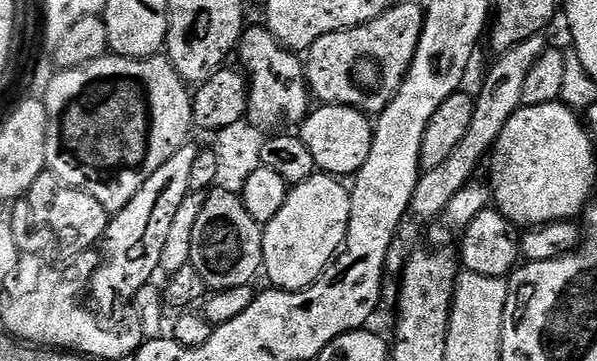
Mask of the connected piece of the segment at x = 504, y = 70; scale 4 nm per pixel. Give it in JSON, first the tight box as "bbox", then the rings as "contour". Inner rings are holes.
{"bbox":[409,34,549,224],"contour":[[[538,34],[494,59],[496,62],[492,64],[491,71],[475,98],[473,124],[469,124],[469,132],[465,132],[461,144],[457,144],[457,148],[449,152],[445,164],[437,164],[437,168],[420,173],[419,183],[411,197],[409,214],[412,219],[415,217],[425,224],[437,218],[447,207],[449,200],[453,200],[453,196],[457,196],[457,192],[461,192],[461,188],[478,175],[475,173],[478,172],[479,165],[488,161],[505,124],[509,124],[515,111],[520,109],[521,88],[525,88],[525,80],[529,77],[529,72],[533,72],[533,64],[537,64],[539,57],[549,48],[549,42],[545,39],[543,34]]]}

